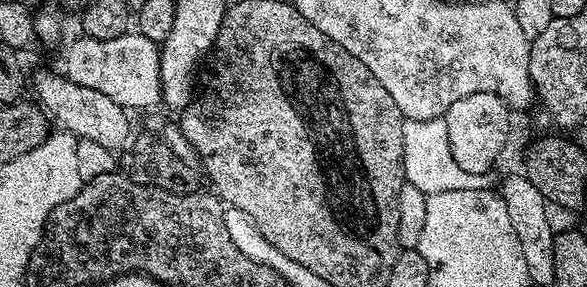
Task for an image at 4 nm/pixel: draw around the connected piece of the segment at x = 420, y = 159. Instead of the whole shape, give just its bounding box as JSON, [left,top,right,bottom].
[404,120,501,196]

